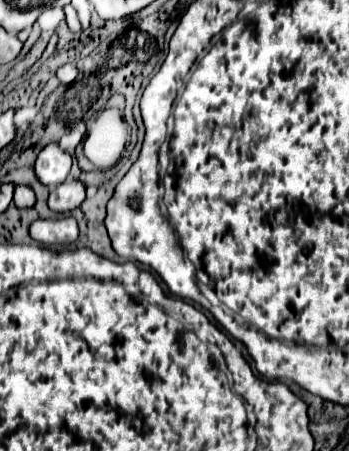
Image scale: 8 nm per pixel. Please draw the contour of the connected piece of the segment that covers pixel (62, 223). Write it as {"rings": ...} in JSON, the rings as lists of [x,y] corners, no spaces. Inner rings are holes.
{"rings":[[[73,217],[37,219],[29,227],[29,235],[43,245],[57,245],[57,243],[75,241],[79,235],[79,229],[77,229],[77,221]]]}

